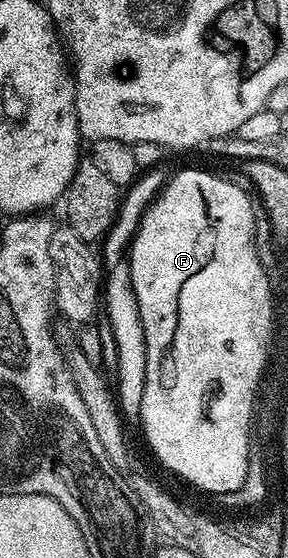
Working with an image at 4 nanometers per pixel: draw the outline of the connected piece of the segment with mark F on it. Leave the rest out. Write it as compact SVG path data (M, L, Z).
M183 170L180 174L170 175L169 181L163 186L158 193L158 197L144 211L139 222L138 229L135 231L134 237L130 241L129 261L131 264L132 284L136 290L137 304L140 306L141 324L144 326L145 344L148 348L145 365L145 390L144 398L141 400L141 408L139 417L141 425L143 424L143 434L147 437L147 442L151 445L153 453L159 457L159 462L163 466L168 466L172 470L172 475L187 475L188 480L199 482L199 486L205 487L204 495L210 490L232 490L234 486L239 486L239 482L243 480L243 467L247 467L247 438L248 429L253 424L256 417L256 394L263 379L264 366L267 359L264 355L263 342L267 342L267 282L263 282L263 271L261 260L258 258L258 248L255 246L255 233L253 232L253 208L249 205L249 196L245 192L241 192L241 188L237 188L237 184L233 184L225 176L219 178L215 174L210 174L207 170Z

